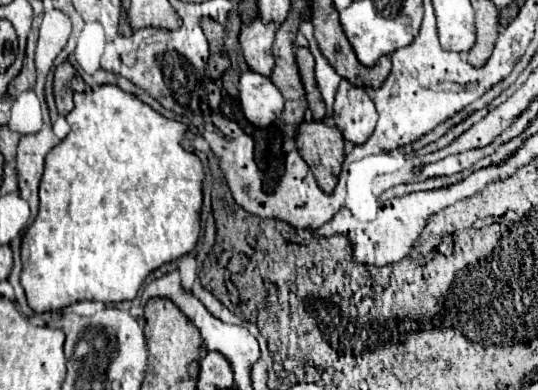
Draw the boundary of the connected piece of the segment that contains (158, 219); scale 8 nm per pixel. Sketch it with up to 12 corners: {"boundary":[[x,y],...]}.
{"boundary":[[74,94],[20,284],[36,314],[134,300],[194,250],[184,124]]}

